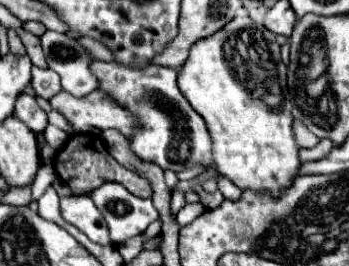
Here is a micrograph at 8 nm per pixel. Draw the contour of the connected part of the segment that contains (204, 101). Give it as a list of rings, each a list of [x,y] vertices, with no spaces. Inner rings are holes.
[[[233,18],[223,30],[215,32],[211,38],[203,38],[199,42],[195,42],[191,46],[191,54],[185,62],[185,66],[179,70],[179,88],[183,92],[183,96],[189,100],[189,104],[195,108],[195,112],[205,120],[207,124],[207,130],[209,130],[209,136],[211,136],[211,142],[213,142],[213,168],[219,170],[219,174],[223,174],[225,178],[229,178],[237,188],[241,188],[243,192],[245,190],[253,190],[257,194],[269,194],[273,198],[279,198],[283,190],[287,190],[287,186],[291,186],[293,178],[297,178],[299,174],[299,166],[301,166],[301,160],[299,160],[299,144],[293,136],[293,116],[291,116],[291,102],[287,98],[287,66],[281,62],[281,56],[279,56],[279,44],[275,42],[275,34],[271,34],[265,26],[261,24],[255,24],[251,18]],[[265,94],[283,94],[283,104],[279,108],[271,108],[263,102],[263,96]]]

